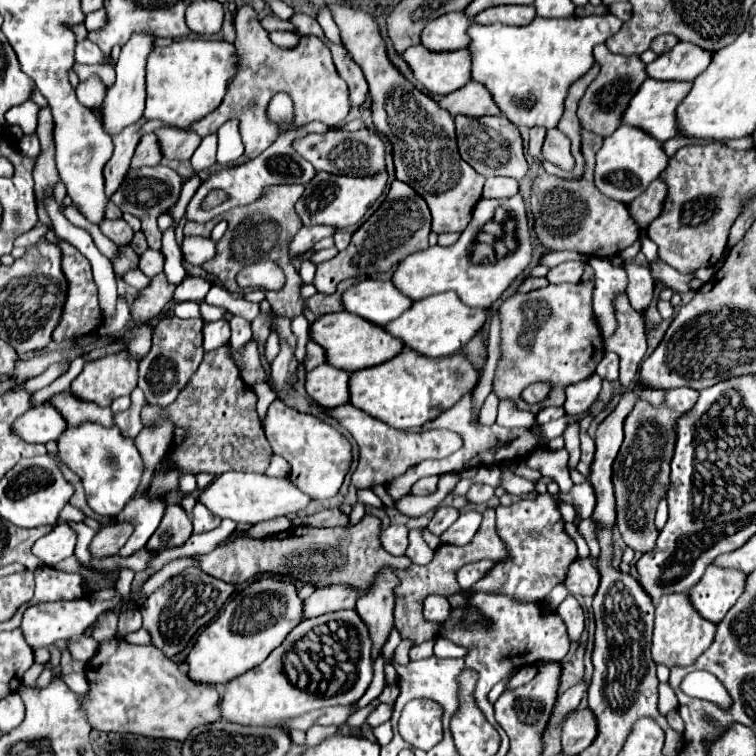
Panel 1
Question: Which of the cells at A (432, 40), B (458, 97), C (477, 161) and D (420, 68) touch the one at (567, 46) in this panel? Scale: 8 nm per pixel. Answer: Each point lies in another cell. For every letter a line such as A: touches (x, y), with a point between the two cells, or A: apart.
A: touches (469, 34)
B: touches (490, 93)
C: touches (510, 120)
D: touches (471, 63)

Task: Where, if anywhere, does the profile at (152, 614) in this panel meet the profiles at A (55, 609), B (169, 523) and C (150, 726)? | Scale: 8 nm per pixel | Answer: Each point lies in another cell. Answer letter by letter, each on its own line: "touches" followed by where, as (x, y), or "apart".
A: apart
B: apart
C: touches (160, 651)

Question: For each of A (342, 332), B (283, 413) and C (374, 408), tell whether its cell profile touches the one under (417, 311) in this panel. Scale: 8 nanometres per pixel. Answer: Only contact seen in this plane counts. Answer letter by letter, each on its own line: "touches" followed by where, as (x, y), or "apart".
A: touches (395, 336)
B: apart
C: touches (429, 355)

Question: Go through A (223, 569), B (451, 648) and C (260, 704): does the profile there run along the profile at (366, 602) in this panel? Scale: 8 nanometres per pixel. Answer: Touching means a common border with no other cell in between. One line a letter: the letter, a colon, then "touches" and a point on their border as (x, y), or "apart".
A: touches (374, 576)
B: apart
C: touches (369, 632)

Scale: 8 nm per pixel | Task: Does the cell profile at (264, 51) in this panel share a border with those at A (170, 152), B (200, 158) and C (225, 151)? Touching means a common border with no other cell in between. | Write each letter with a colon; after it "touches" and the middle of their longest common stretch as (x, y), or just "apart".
A: touches (195, 132)
B: touches (209, 134)
C: touches (238, 131)

